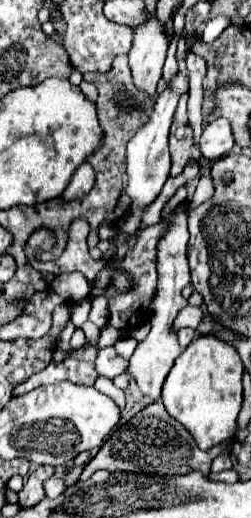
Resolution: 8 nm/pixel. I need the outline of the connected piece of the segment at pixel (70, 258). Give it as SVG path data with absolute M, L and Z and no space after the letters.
M74 219L70 223L70 229L68 229L68 243L66 243L66 249L64 253L58 257L58 267L61 273L80 271L84 273L84 277L88 279L90 283L90 291L94 289L96 285L96 277L98 273L104 269L106 263L102 261L94 261L88 253L87 237L90 231L90 227L86 219Z

